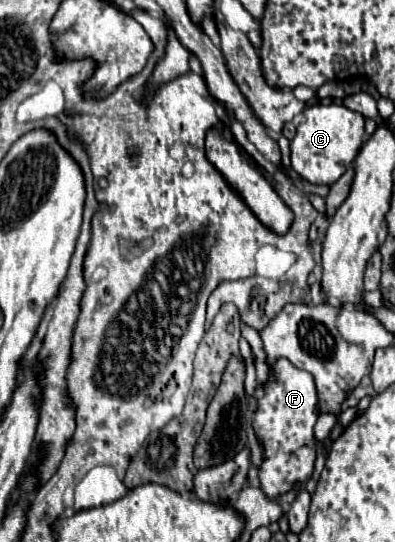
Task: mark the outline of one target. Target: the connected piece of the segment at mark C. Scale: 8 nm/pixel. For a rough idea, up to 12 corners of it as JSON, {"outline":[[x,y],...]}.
{"outline":[[312,105],[290,143],[292,169],[332,185],[364,143],[364,117]]}

